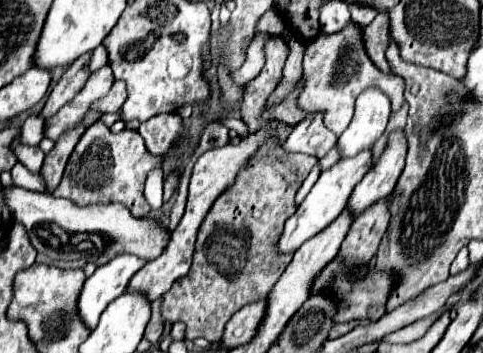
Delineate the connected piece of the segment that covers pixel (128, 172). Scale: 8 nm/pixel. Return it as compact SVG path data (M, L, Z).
M97 121L79 139L65 167L63 181L53 191L53 195L71 199L73 203L79 203L79 205L123 203L131 211L131 215L145 217L151 211L151 207L143 197L143 185L147 179L147 173L155 165L159 165L157 157L147 151L137 131L123 129L121 133L111 133L111 129L105 123Z

